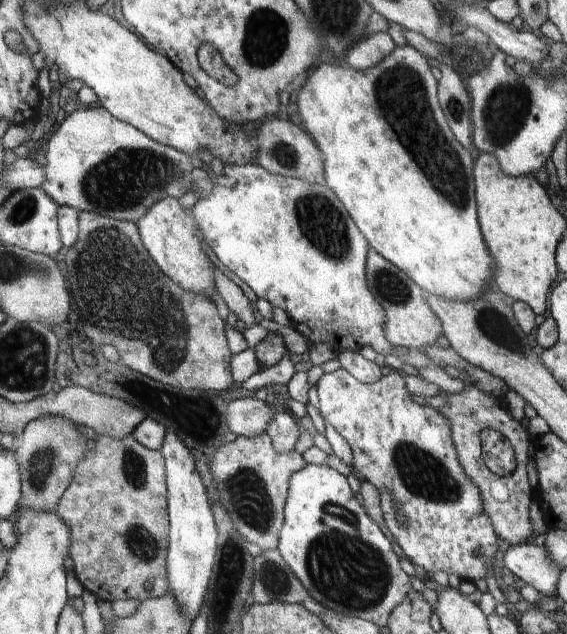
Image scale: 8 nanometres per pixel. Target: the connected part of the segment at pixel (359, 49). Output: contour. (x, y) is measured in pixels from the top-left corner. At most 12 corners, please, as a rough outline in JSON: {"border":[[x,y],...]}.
{"border":[[376,32],[348,49],[345,59],[364,71],[395,47],[388,32]]}

